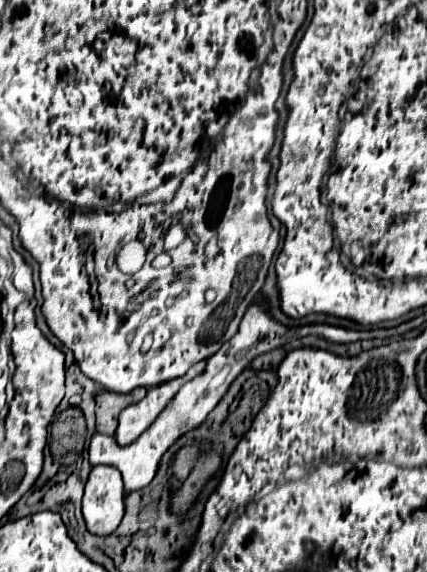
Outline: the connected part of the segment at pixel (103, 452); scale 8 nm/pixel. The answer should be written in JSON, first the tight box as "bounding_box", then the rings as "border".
{"bounding_box":[89,302,293,492],"border":[[[261,302],[251,304],[247,308],[247,312],[243,314],[243,320],[239,322],[237,334],[227,344],[223,344],[219,348],[219,352],[215,352],[207,360],[207,368],[203,374],[195,376],[193,380],[189,380],[187,384],[181,386],[181,390],[175,394],[175,398],[171,398],[167,408],[163,408],[163,412],[153,420],[153,424],[135,442],[131,442],[129,446],[119,446],[113,436],[103,436],[99,432],[93,434],[91,444],[89,444],[91,466],[99,466],[99,464],[115,466],[123,474],[123,484],[125,484],[127,492],[141,490],[141,488],[149,486],[151,480],[155,478],[155,472],[159,468],[163,454],[171,448],[171,444],[175,444],[175,440],[181,438],[183,434],[195,430],[207,418],[207,414],[225,396],[231,382],[251,364],[253,358],[257,358],[259,354],[271,352],[273,348],[283,346],[287,336],[293,336],[293,330],[285,330],[285,326],[275,322],[267,314],[267,310],[263,308]]]}

